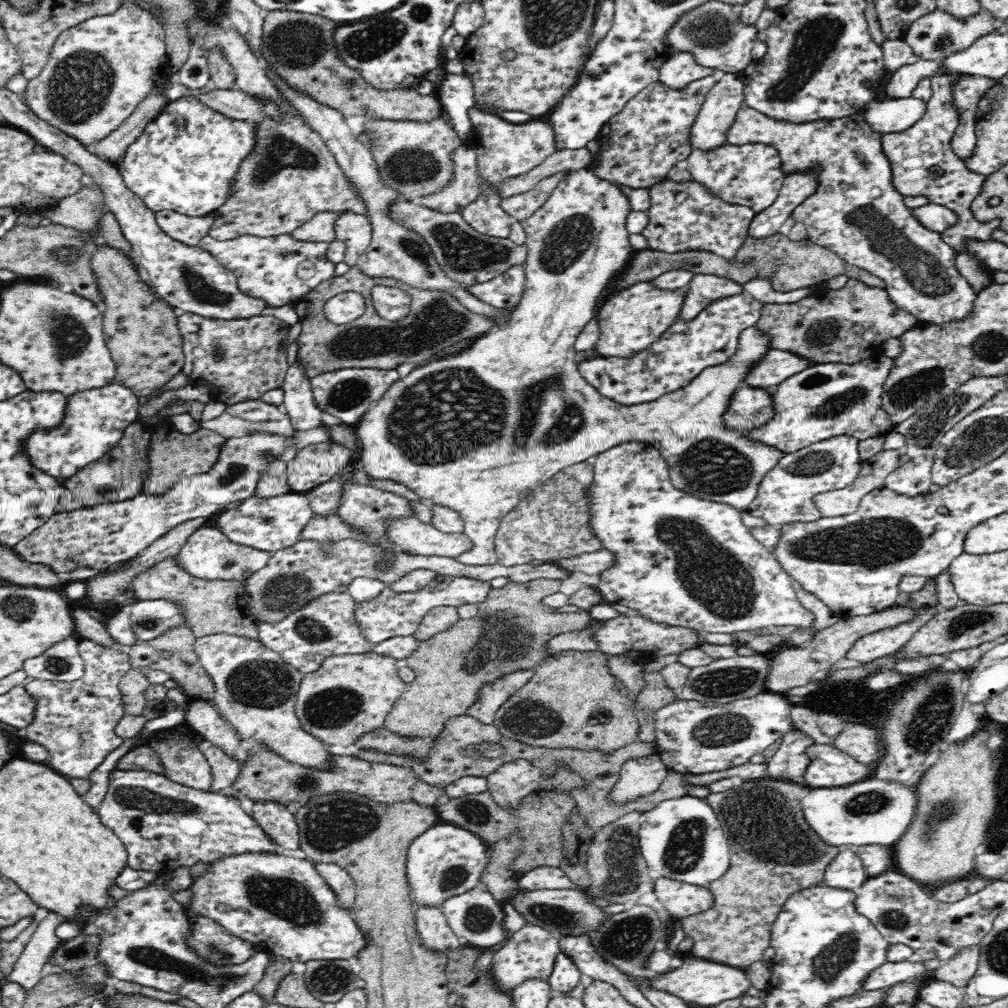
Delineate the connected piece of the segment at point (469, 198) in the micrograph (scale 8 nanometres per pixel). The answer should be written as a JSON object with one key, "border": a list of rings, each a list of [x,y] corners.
{"border":[[[466,144],[452,152],[454,161],[453,182],[440,192],[426,194],[418,203],[438,212],[461,212],[466,204],[472,204],[478,196],[482,196],[481,183],[483,179],[478,173],[478,159],[476,151]]]}

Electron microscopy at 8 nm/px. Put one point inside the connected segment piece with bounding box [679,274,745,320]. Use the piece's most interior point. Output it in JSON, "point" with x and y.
{"point":[703,289]}

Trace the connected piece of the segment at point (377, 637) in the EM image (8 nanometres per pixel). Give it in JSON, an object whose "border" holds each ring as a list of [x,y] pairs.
{"border":[[[438,576],[435,581],[432,581],[428,586],[424,586],[422,590],[402,592],[402,594],[396,594],[389,585],[386,585],[376,598],[356,603],[354,616],[358,621],[362,635],[366,637],[366,641],[375,645],[382,640],[388,640],[388,638],[414,635],[421,620],[431,608],[437,606],[458,608],[464,604],[479,605],[488,598],[490,590],[492,590],[490,581],[486,582],[466,577]]]}

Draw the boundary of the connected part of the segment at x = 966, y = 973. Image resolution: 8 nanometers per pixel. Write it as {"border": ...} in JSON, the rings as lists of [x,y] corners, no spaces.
{"border":[[[976,946],[960,949],[952,958],[940,962],[938,968],[932,970],[933,978],[949,982],[958,988],[965,987],[970,978],[976,974],[979,960],[979,948]]]}

